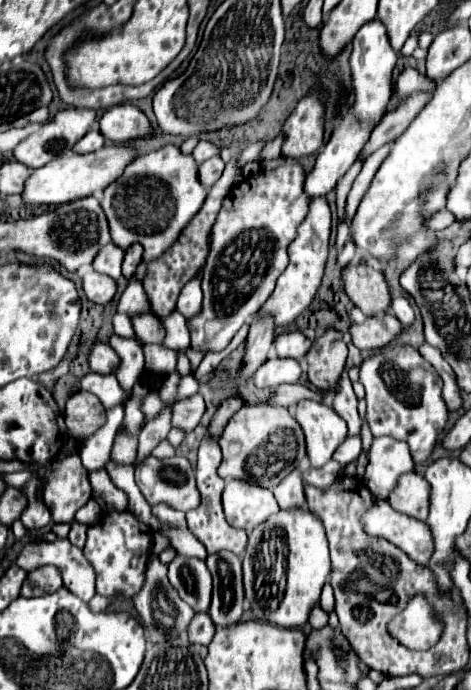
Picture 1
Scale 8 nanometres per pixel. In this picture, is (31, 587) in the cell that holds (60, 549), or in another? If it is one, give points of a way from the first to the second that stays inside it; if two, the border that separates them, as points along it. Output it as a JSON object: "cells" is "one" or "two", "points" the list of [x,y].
{"cells":"two","points":[[27,573],[33,572],[38,568],[43,568],[44,566],[55,566],[59,570],[60,576],[62,577],[63,587]]}

